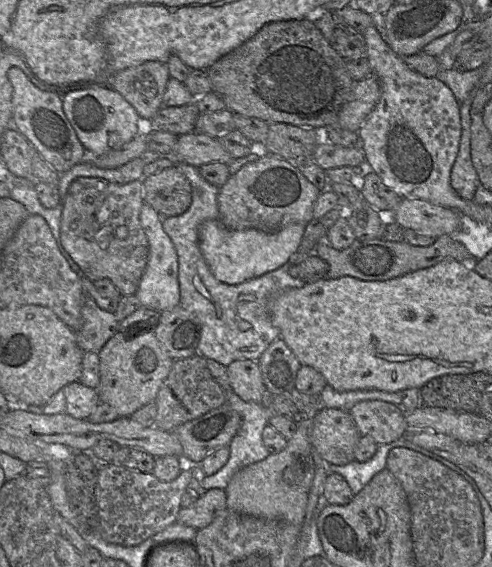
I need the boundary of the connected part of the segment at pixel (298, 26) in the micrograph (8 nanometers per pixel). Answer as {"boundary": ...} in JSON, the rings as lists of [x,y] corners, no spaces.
{"boundary":[[[304,18],[302,20],[274,21],[265,24],[253,37],[218,59],[206,72],[211,83],[211,92],[218,95],[224,101],[226,109],[229,109],[234,114],[255,117],[268,124],[286,123],[303,128],[314,128],[322,133],[323,130],[336,125],[339,113],[344,103],[349,99],[349,92],[352,90],[354,80],[347,70],[347,61],[349,60],[343,59],[343,57],[332,48],[315,24]]]}

